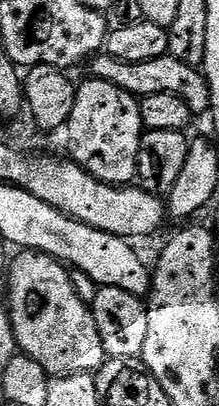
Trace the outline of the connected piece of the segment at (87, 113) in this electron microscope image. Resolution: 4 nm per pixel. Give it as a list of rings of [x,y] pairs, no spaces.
[[[86,78],[87,81],[78,86],[75,97],[75,109],[71,109],[71,117],[67,124],[69,131],[69,151],[72,162],[78,163],[84,171],[89,171],[99,181],[129,185],[137,179],[137,162],[139,161],[139,145],[145,131],[141,104],[138,96],[119,89],[119,85],[108,83],[102,79]]]

